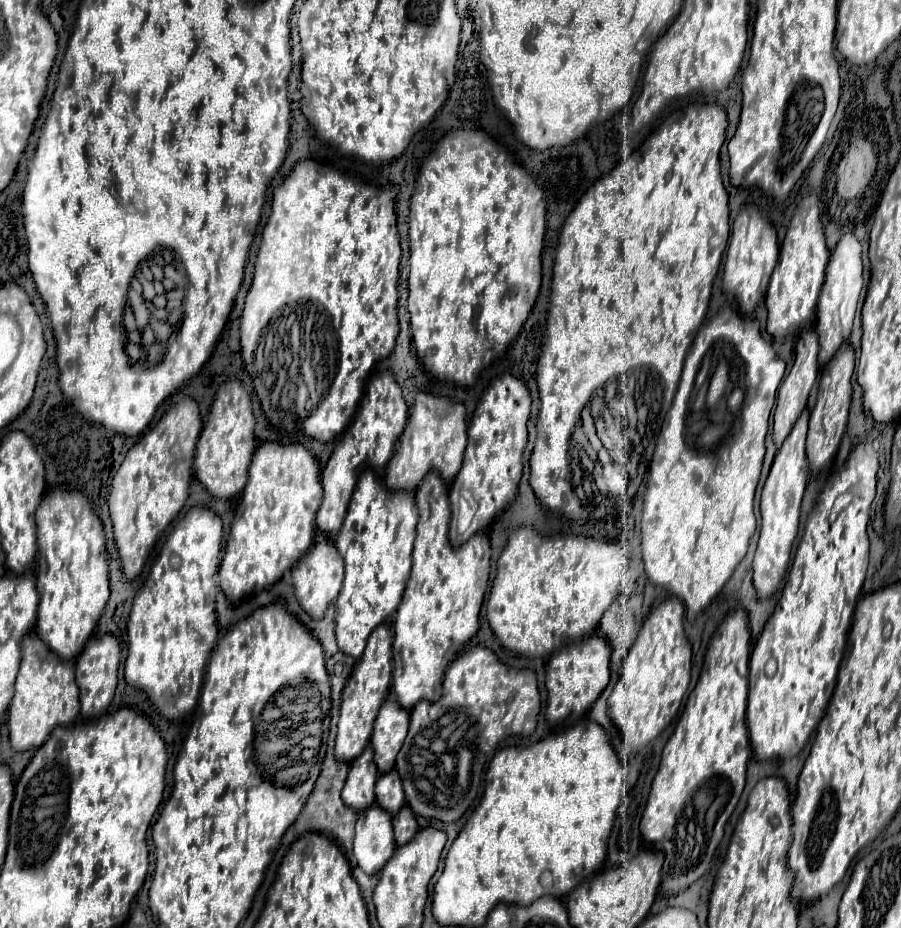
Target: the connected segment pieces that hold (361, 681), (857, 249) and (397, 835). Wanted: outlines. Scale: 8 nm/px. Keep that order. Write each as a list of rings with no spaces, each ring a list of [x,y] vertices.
[[[382,623],[368,639],[366,651],[358,665],[352,671],[352,677],[342,693],[342,709],[340,709],[340,721],[338,721],[338,735],[336,735],[336,757],[346,759],[346,763],[352,763],[366,747],[372,735],[372,725],[378,715],[380,705],[390,693],[390,681],[392,681],[392,631],[386,623]]]
[[[844,235],[836,249],[832,251],[832,257],[826,267],[826,281],[818,299],[818,325],[816,333],[820,337],[820,363],[826,365],[842,345],[848,343],[848,337],[852,333],[856,303],[862,289],[862,245],[854,235]]]
[[[404,805],[402,811],[398,811],[394,815],[394,839],[396,839],[396,845],[398,847],[406,845],[414,835],[416,835],[416,817],[410,811],[410,807]]]

